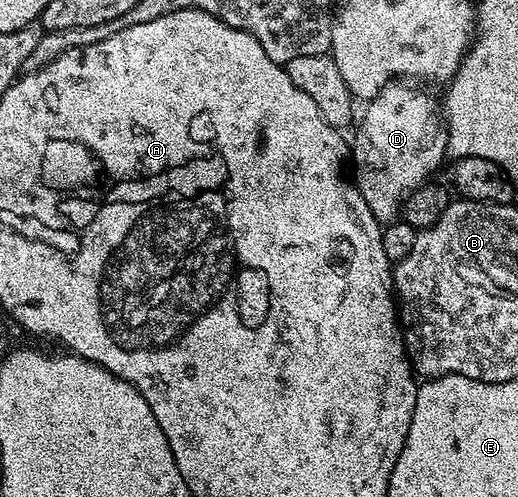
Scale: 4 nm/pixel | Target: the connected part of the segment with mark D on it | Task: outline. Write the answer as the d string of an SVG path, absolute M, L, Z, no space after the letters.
M393 82L386 85L375 98L367 101L365 108L368 109L360 120L356 141L353 144L351 141L350 144L350 160L351 163L352 160L356 163L356 176L354 175L356 189L360 191L362 198L366 199L366 204L381 224L393 223L399 217L405 198L425 183L431 177L428 176L431 172L438 171L444 156L449 155L448 129L441 105L439 108L435 98L427 96L423 90L425 91L423 87L413 86L408 82Z

